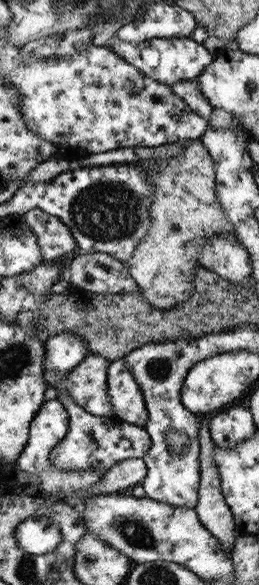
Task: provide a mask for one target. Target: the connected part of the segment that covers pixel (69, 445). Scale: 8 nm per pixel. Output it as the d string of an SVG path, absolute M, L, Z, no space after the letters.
M58 390L57 399L70 413L70 430L51 452L47 465L65 475L84 475L86 471L107 471L117 462L130 458L143 458L152 441L149 432L136 424L119 422L115 418L90 414L78 406L65 390Z

